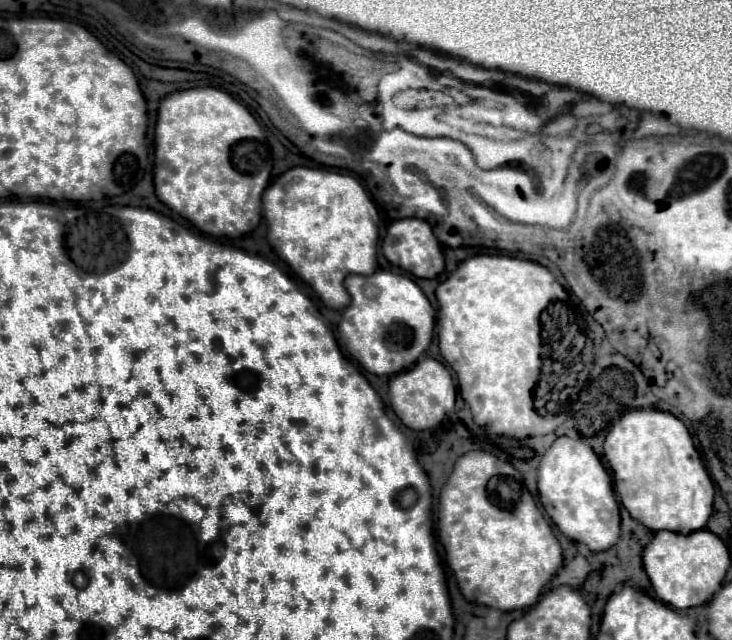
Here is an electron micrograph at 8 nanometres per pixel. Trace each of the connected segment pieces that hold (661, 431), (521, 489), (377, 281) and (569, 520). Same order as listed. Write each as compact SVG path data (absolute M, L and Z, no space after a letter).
M639 408L625 412L609 430L605 438L605 458L613 470L615 490L621 504L627 508L631 518L645 524L649 530L671 530L679 534L691 534L701 530L713 512L713 482L701 464L701 458L691 442L685 424L669 412L651 408Z
M471 450L457 458L439 496L439 540L463 596L469 602L493 606L503 612L533 606L541 588L563 564L561 546L553 536L551 526L539 512L533 496L525 488L521 472L515 470L511 462L499 460L485 450Z
M375 272L371 276L351 274L345 278L345 288L351 294L351 304L343 310L339 322L339 336L345 350L371 374L399 374L411 368L429 348L436 324L435 310L421 288L411 278L393 272Z
M567 436L557 438L541 458L537 486L545 512L567 538L585 544L591 552L603 552L617 544L621 532L619 504L611 476L591 446Z

